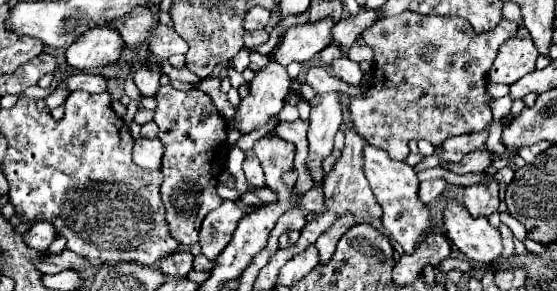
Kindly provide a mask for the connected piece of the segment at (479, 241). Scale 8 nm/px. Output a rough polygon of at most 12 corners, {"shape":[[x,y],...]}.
{"shape":[[464,206],[444,208],[448,238],[470,260],[502,256],[500,230]]}

